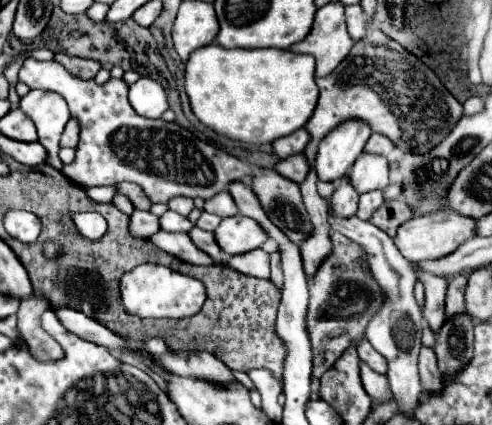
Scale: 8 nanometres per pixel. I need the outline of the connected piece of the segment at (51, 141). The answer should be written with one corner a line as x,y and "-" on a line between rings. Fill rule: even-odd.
30,90
22,100
20,100
20,108
32,118
32,122
38,128
38,136
40,136
40,144
46,148
48,152
48,164
52,168
62,170
62,162
58,158
58,142
60,142
60,134
64,132
64,126
70,118
66,100
50,90

